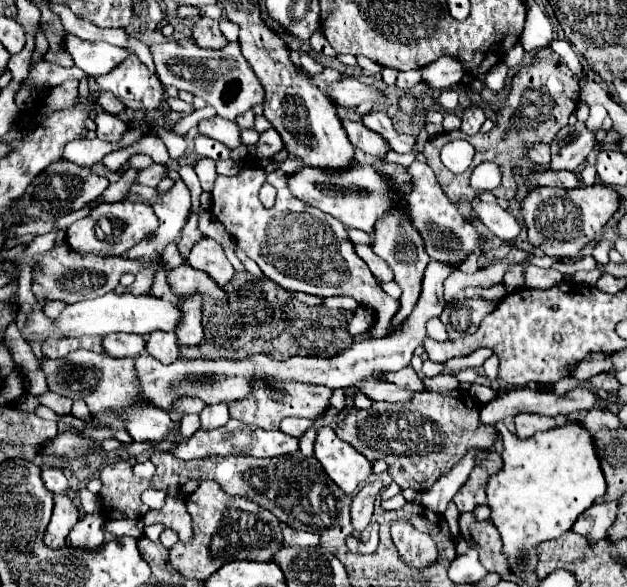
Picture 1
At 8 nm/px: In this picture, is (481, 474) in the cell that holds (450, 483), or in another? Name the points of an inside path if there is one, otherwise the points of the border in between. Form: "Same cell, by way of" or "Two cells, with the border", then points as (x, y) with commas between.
Two cells, with the border (452, 500), (455, 497), (455, 494), (457, 494), (457, 492), (464, 486), (466, 479), (469, 479), (470, 473), (473, 471), (473, 468), (475, 467)

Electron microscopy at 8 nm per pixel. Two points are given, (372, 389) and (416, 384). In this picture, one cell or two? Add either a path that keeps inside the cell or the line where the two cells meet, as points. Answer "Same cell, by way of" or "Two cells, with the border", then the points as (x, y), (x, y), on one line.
Two cells, with the border (383, 380), (387, 382), (392, 382), (393, 384), (400, 386), (401, 388), (410, 388), (411, 390), (414, 390), (416, 392)

